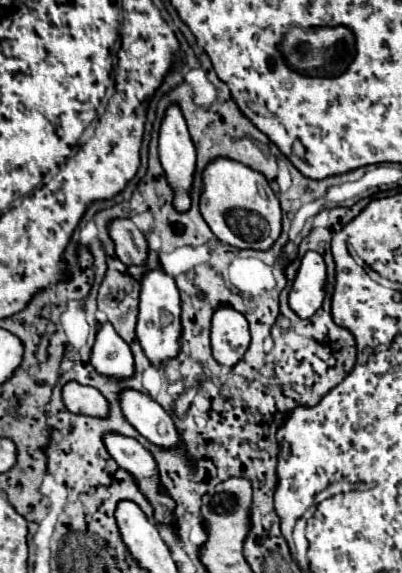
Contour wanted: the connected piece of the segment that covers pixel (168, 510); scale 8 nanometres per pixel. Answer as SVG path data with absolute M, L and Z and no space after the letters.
M107 434L105 446L115 462L133 476L137 488L153 506L155 524L173 526L175 500L163 488L155 458L149 454L149 450L145 450L137 440L121 434Z

